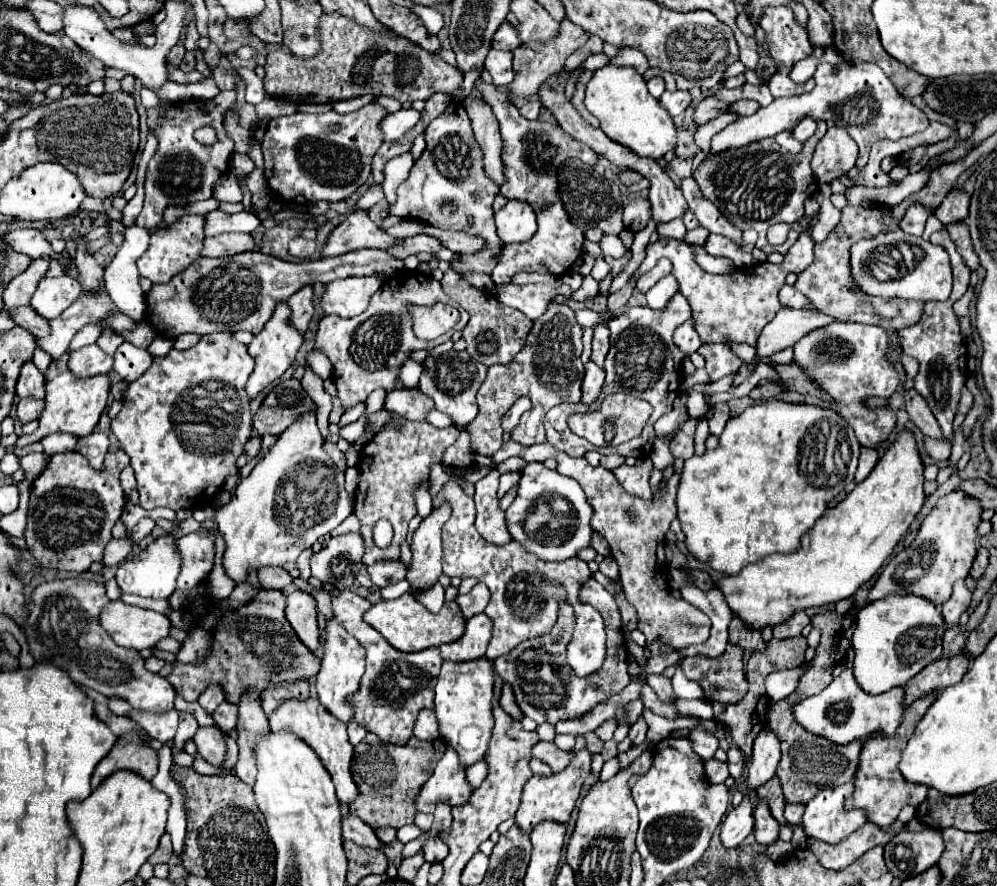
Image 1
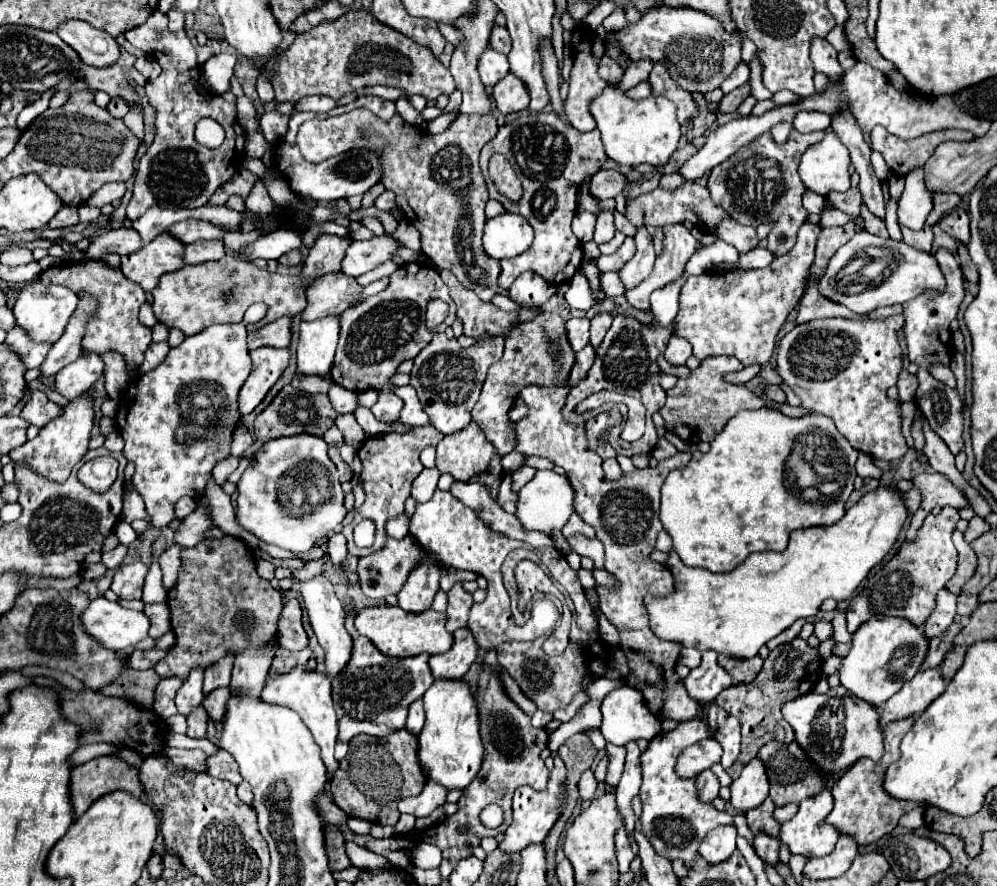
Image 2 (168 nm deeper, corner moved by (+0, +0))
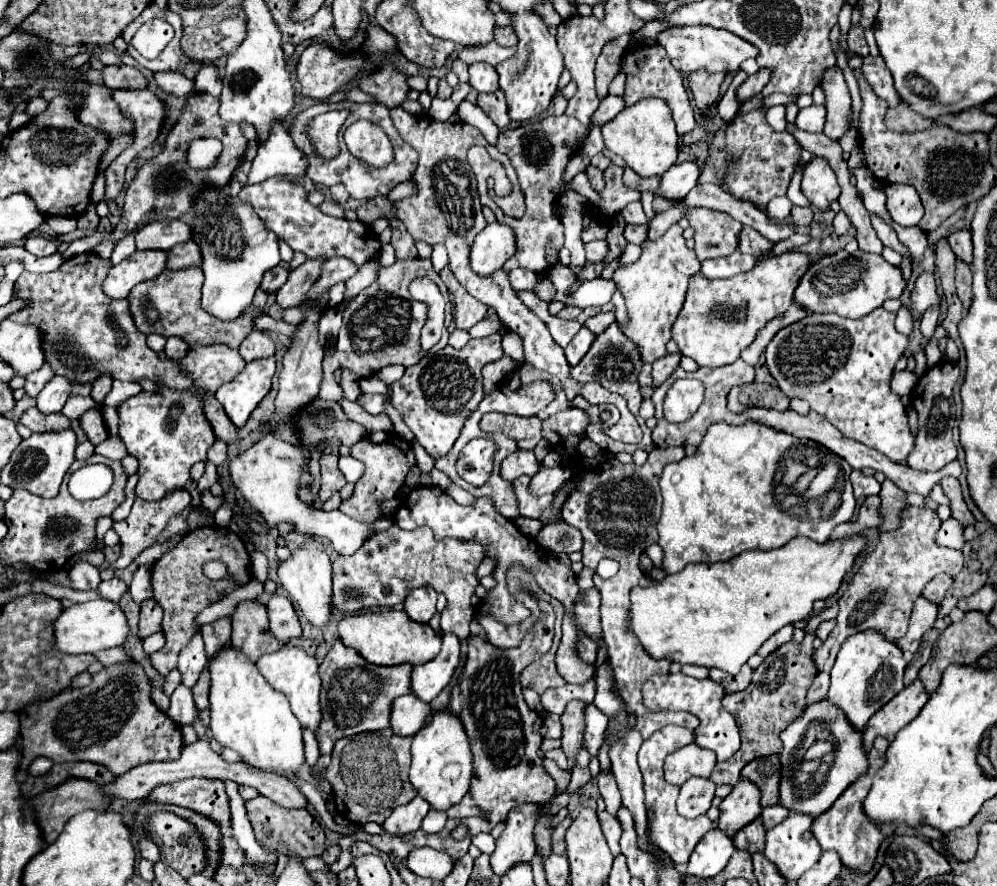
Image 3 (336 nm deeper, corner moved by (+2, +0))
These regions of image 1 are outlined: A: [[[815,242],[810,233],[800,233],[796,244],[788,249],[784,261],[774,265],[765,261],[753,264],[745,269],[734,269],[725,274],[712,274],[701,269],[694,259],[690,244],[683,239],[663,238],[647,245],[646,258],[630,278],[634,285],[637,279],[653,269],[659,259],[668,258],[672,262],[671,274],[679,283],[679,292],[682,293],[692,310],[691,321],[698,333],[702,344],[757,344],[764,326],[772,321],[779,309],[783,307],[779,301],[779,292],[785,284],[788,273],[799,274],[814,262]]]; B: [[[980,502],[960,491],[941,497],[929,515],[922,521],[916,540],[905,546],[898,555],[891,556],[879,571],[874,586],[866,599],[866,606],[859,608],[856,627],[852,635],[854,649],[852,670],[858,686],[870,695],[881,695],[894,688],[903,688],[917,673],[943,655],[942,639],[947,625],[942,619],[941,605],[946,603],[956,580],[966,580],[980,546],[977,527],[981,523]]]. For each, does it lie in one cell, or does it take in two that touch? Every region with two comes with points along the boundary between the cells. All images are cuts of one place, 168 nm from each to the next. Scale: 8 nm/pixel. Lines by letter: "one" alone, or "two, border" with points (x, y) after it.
A: one
B: two, border (867, 604), (891, 593), (914, 593), (926, 598), (940, 608)

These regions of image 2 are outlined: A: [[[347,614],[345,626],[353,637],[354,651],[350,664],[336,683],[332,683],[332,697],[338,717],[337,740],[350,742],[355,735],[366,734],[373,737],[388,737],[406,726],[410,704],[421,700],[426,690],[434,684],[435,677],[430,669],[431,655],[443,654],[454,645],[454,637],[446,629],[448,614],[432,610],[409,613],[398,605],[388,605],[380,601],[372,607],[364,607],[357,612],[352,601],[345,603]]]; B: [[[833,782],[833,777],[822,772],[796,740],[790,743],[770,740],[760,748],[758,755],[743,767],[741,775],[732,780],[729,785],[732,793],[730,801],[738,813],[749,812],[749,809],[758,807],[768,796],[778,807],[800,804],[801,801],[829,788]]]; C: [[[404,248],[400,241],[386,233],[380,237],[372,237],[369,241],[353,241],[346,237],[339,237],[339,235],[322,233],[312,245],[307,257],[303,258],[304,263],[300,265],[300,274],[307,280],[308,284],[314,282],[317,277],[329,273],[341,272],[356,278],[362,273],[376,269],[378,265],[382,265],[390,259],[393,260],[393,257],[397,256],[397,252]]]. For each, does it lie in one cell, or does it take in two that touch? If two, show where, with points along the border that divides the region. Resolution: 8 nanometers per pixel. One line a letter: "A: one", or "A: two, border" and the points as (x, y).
A: two, border (357, 612), (353, 621), (356, 630), (385, 655), (411, 656), (422, 652), (430, 655)
B: two, border (756, 756), (761, 758), (765, 767), (769, 783), (769, 795)
C: two, border (351, 240), (342, 257), (341, 271)

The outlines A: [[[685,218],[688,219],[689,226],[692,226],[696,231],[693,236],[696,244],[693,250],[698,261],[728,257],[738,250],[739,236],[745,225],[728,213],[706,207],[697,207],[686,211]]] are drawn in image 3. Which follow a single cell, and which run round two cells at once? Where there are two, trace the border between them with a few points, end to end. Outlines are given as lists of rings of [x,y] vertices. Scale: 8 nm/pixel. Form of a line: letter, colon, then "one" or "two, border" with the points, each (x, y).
A: one

